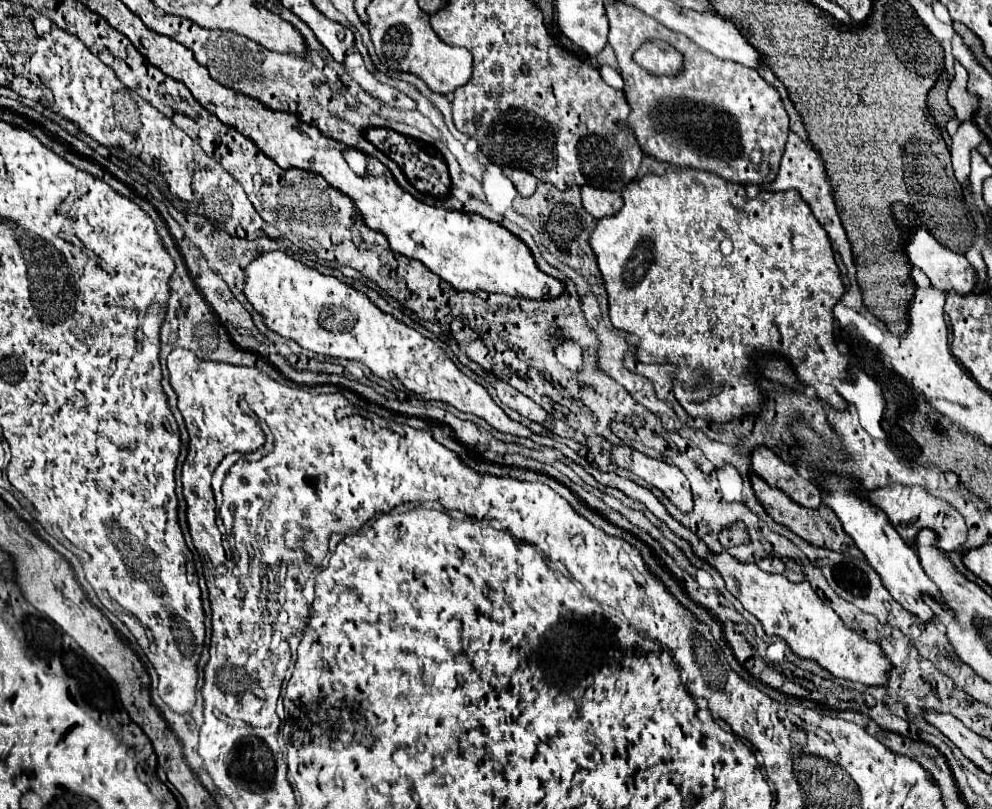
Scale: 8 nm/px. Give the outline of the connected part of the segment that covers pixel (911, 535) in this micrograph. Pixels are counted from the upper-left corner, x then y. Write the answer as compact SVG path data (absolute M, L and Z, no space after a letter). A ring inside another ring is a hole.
M889 484L885 488L867 492L867 498L879 506L887 518L891 520L893 528L901 534L901 538L913 546L913 540L917 536L917 532L921 528L931 528L937 532L939 542L937 546L943 548L945 552L953 552L957 548L961 548L967 540L967 526L965 526L965 518L959 514L959 510L955 510L951 504L943 502L943 498L935 498L933 494L927 494L925 488L921 486L903 486L903 484Z

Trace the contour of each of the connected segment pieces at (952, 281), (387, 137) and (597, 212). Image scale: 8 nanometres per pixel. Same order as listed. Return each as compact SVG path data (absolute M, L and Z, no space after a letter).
M913 228L911 236L905 242L905 254L913 266L921 268L927 274L927 278L931 280L931 286L935 286L941 292L955 290L957 294L969 294L975 286L973 268L971 268L971 264L967 264L963 254L955 254L949 248L941 246L931 234L927 234L925 228Z
M369 128L365 130L365 136L367 140L371 140L381 152L385 152L391 160L395 160L403 174L407 176L407 180L423 194L431 194L435 198L449 198L451 194L451 178L449 178L449 170L447 170L447 164L441 156L441 152L433 146L433 144L427 144L427 142L421 142L421 140L415 140L415 138L409 138L409 136L403 136L395 130L389 130L389 128Z
M593 186L581 188L581 200L583 200L583 208L597 220L611 216L611 214L617 214L619 208L623 206L623 198L619 192L599 190Z

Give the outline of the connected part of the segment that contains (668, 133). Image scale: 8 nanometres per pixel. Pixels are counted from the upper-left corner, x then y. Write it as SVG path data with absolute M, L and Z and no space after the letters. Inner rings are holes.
M609 2L607 4L607 18L609 18L609 26L611 26L609 44L613 46L613 50L617 54L621 76L625 82L623 92L625 92L625 98L631 106L627 126L633 128L641 148L645 146L645 150L657 160L665 160L675 166L691 166L691 168L715 172L717 176L721 176L729 182L735 182L735 184L743 184L743 186L767 184L767 182L775 180L775 174L779 170L779 162L781 162L781 156L785 150L785 142L789 136L789 116L783 110L783 102L781 102L777 90L773 86L769 86L759 76L757 70L745 68L745 66L731 62L731 60L715 58L711 52L695 46L695 42L691 42L689 38L683 38L683 34L675 34L673 30L659 26L659 22L655 22L651 16L647 16L641 10L627 6L623 2ZM653 38L669 42L685 56L685 66L679 76L655 78L649 72L641 70L631 60L631 54L643 42L653 40ZM757 148L763 152L763 158L769 162L769 168L771 168L769 176L761 176L749 158L751 152Z

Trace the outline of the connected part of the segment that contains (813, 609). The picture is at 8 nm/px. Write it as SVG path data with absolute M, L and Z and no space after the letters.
M583 462L583 468L603 486L613 486L619 488L621 492L625 492L629 498L643 502L659 520L663 520L677 536L689 540L693 544L693 550L697 556L705 558L711 566L715 566L719 570L719 574L723 576L727 590L739 598L739 602L743 604L745 610L749 610L765 628L767 636L781 636L789 648L799 656L799 658L807 658L807 660L815 660L819 662L825 670L829 670L833 676L837 678L845 678L845 680L855 680L867 686L881 686L887 684L887 670L891 668L889 660L883 656L881 648L875 642L865 640L863 636L859 636L857 632L853 632L851 628L847 628L843 624L843 620L835 614L835 610L831 606L827 606L817 592L811 588L811 584L805 582L791 582L787 580L783 574L769 574L763 572L759 566L755 564L743 564L737 558L731 558L729 552L721 552L715 554L707 548L707 544L689 528L685 528L683 524L679 524L667 510L665 506L657 500L657 496L635 484L629 478L621 478L617 474L609 474L609 472L599 472L595 470L591 464Z

